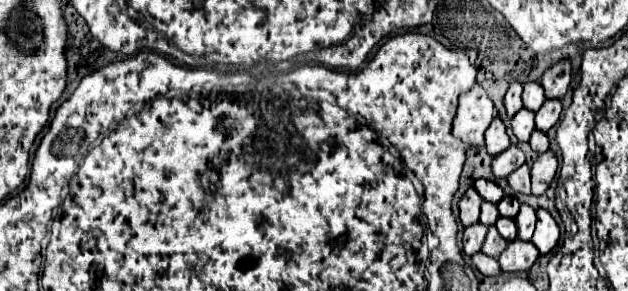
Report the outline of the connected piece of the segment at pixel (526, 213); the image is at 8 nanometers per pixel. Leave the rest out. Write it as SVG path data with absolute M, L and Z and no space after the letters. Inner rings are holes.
M521 204L521 210L515 216L515 222L517 222L517 228L519 228L519 238L521 240L531 240L533 230L535 230L535 222L537 222L535 210L529 204Z

